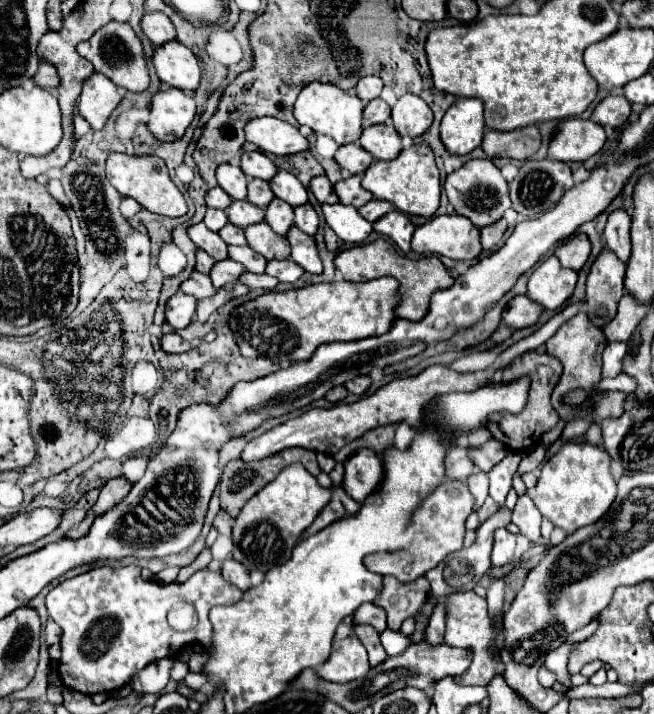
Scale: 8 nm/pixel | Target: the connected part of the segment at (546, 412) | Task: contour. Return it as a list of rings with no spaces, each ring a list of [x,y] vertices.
[[[525,352],[521,356],[517,356],[509,366],[503,368],[501,381],[510,382],[521,376],[529,376],[531,378],[531,386],[529,386],[529,398],[525,408],[519,414],[511,414],[511,412],[493,412],[487,418],[487,430],[491,432],[491,436],[499,442],[503,442],[505,446],[509,446],[509,450],[529,450],[535,444],[541,442],[541,436],[555,428],[555,424],[559,422],[559,414],[557,410],[551,406],[551,392],[557,384],[557,380],[561,378],[561,362],[553,356],[549,356],[547,352]]]

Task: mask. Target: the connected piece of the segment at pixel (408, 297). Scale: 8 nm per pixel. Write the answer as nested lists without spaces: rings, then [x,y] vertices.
[[[379,238],[371,244],[353,246],[349,250],[339,252],[335,256],[335,266],[343,274],[343,278],[349,282],[367,282],[367,280],[375,280],[375,278],[383,278],[383,276],[397,278],[401,284],[401,304],[397,308],[397,316],[405,318],[405,320],[413,320],[413,322],[425,318],[425,314],[429,312],[433,292],[445,290],[455,282],[455,278],[447,272],[447,268],[441,264],[439,258],[423,256],[419,260],[409,260],[409,258],[401,256],[393,248],[393,244],[383,238]]]

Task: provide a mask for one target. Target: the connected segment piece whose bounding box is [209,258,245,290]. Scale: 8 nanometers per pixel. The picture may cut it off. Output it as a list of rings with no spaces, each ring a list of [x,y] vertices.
[[[227,258],[227,260],[217,262],[209,276],[213,280],[213,286],[219,290],[219,288],[223,288],[229,282],[237,282],[241,274],[245,274],[245,268],[241,264],[237,264],[237,262],[233,262],[231,258]]]

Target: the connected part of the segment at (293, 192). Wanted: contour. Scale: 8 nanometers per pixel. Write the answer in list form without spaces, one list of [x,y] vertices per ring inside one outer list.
[[[279,170],[277,176],[269,182],[271,190],[275,192],[277,198],[285,200],[287,204],[291,204],[293,208],[295,206],[301,206],[301,204],[307,204],[309,202],[309,196],[307,196],[307,188],[291,174],[291,172],[285,172],[285,170]]]

